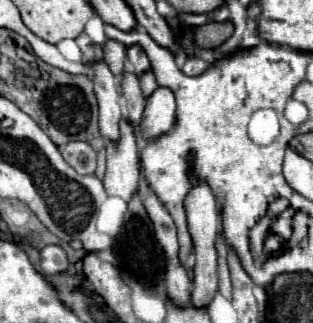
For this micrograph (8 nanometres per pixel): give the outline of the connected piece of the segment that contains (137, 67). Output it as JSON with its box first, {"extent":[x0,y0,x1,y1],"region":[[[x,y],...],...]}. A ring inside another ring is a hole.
{"extent":[127,45,149,75],"region":[[[129,45],[127,47],[127,59],[133,67],[129,67],[135,75],[141,75],[143,71],[149,69],[149,59],[145,55],[145,51],[139,47],[139,45]]]}

